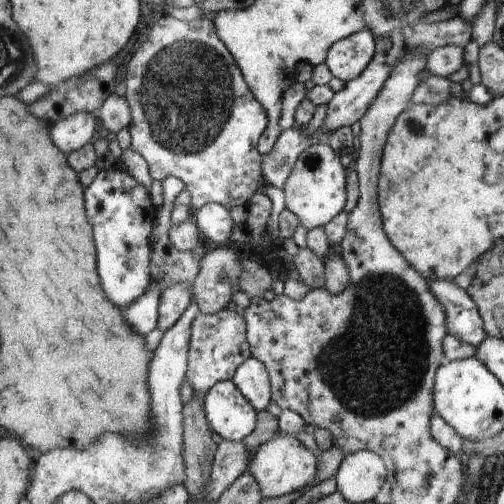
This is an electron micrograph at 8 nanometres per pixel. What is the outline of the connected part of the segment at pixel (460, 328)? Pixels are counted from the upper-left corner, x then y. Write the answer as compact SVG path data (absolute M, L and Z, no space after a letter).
M429 280L431 292L442 302L446 309L446 326L448 332L462 340L464 344L470 344L475 349L482 344L486 333L483 320L474 304L474 300L468 296L467 290L457 286L453 280Z

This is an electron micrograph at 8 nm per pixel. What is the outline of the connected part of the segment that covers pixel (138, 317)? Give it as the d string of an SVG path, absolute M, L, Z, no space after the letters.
M160 286L150 287L150 290L146 290L138 300L128 307L128 310L124 312L124 318L130 326L136 328L138 334L146 336L148 332L156 329L159 314L159 297L162 290Z

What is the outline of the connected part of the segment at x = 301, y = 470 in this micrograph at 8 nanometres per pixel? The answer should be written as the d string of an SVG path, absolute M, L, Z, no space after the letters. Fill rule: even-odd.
M278 432L274 438L270 438L258 448L258 452L248 463L247 472L254 476L263 498L275 498L308 486L316 478L317 464L316 456L295 435Z

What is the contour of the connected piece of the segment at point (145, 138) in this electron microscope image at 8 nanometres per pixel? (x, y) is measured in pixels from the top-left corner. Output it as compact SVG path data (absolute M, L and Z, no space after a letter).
M163 14L156 23L151 25L144 46L134 54L134 58L130 60L128 70L122 74L121 78L126 83L125 99L128 100L132 110L132 124L128 128L131 134L131 148L146 160L152 179L162 180L168 176L180 178L184 182L185 190L190 192L191 200L189 205L192 211L200 209L208 203L218 203L229 211L234 206L246 206L250 196L258 190L258 184L262 180L263 155L259 152L258 146L259 139L262 138L263 132L267 130L270 120L267 116L267 110L250 92L250 88L248 88L239 69L238 62L233 59L232 53L224 46L222 40L218 38L215 21L208 18L200 18L200 20L184 22Z

